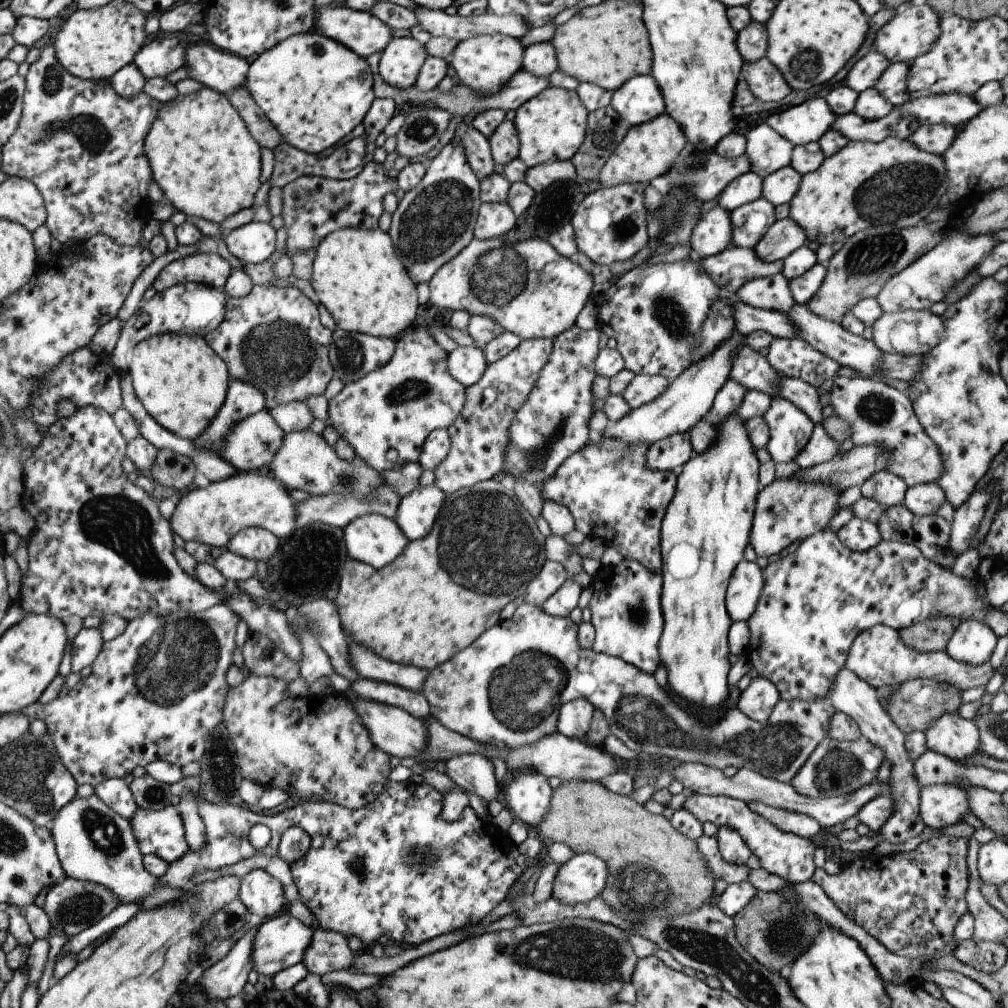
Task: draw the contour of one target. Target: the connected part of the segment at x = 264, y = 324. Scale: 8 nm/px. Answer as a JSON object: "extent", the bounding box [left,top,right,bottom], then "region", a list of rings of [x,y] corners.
{"extent":[204,283,332,408],"region":[[[265,283],[253,285],[243,298],[226,297],[223,320],[210,332],[204,341],[225,363],[230,381],[241,381],[254,386],[264,396],[264,408],[293,401],[306,401],[309,397],[323,394],[327,382],[332,378],[328,359],[331,331],[321,325],[316,305],[296,287],[277,287]]]}

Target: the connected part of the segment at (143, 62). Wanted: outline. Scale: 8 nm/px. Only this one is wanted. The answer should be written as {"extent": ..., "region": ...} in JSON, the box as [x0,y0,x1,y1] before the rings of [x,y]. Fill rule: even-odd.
{"extent":[132,36,185,79],"region":[[[177,36],[149,40],[133,56],[132,63],[145,79],[165,78],[184,64],[185,39]]]}

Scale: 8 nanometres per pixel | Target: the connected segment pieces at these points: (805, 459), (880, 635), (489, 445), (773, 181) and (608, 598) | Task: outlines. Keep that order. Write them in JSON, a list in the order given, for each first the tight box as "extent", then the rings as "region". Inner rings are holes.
[{"extent":[793,424,840,470],"region":[[[814,424],[807,444],[798,452],[793,461],[798,470],[811,468],[833,458],[840,444],[825,432],[821,424]]]},{"extent":[844,624,995,691],"region":[[[884,624],[873,625],[871,629],[863,629],[857,634],[850,642],[844,667],[874,689],[896,687],[903,681],[922,678],[954,686],[960,691],[985,686],[995,670],[989,661],[972,665],[953,660],[944,650],[926,653],[913,650],[901,642],[898,631]]]},{"extent":[432,339,552,495],"region":[[[521,339],[509,354],[487,364],[482,377],[474,385],[464,388],[464,407],[446,428],[450,438],[448,453],[432,470],[433,485],[442,493],[448,495],[462,488],[490,483],[490,479],[503,470],[509,423],[531,392],[551,349],[552,339]]]},{"extent":[761,165,801,206],"region":[[[791,165],[778,168],[762,179],[761,199],[773,206],[788,203],[799,188],[800,178],[801,175]]]},{"extent":[588,559,663,674],"region":[[[621,559],[616,565],[611,565],[611,574],[607,579],[590,582],[592,594],[588,602],[590,623],[594,630],[592,650],[610,657],[621,658],[622,661],[636,666],[639,670],[652,674],[658,666],[658,640],[662,633],[663,619],[660,607],[661,577],[653,571],[647,570],[640,562]]]}]

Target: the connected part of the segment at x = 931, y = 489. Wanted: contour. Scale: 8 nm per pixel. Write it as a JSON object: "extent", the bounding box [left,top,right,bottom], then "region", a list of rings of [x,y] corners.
{"extent":[901,483,946,516],"region":[[[921,483],[907,487],[901,504],[917,516],[933,515],[946,501],[941,487],[935,483]]]}

